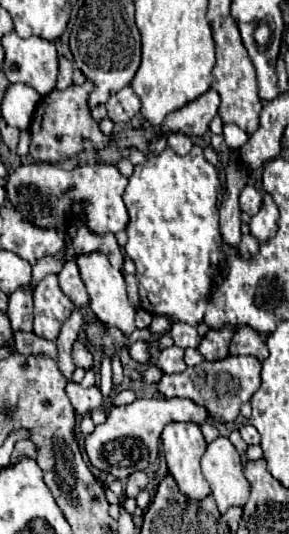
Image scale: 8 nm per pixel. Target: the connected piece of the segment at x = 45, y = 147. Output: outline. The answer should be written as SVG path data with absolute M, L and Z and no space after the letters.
M85 81L83 85L71 85L69 89L57 93L51 91L47 97L43 97L35 109L33 121L31 121L31 157L37 159L37 163L63 163L73 155L79 155L83 151L95 151L103 149L109 143L115 142L118 145L133 146L139 151L147 150L148 142L155 138L155 135L145 129L122 131L114 136L105 137L99 131L99 125L93 121L91 111L87 107L87 97L93 91L93 83Z

